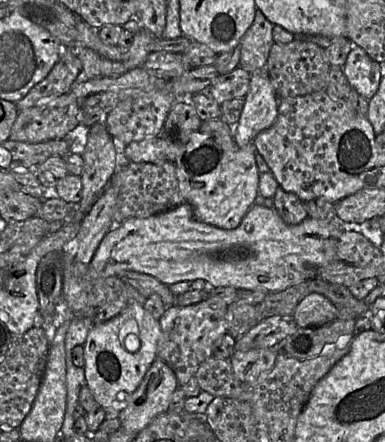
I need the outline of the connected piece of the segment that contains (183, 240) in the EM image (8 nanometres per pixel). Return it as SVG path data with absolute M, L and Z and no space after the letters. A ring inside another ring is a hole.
M184 203L176 208L165 211L163 213L150 216L147 218L130 218L122 222L121 224L115 224L113 228L105 235L95 254L89 263L89 265L83 265L77 262L74 258L74 246L70 247L64 255L64 269L63 269L63 286L62 286L62 299L68 305L68 307L77 314L86 303L86 295L90 290L90 284L95 280L101 278L107 278L112 276L119 276L124 271L135 271L150 275L167 286L173 285L179 282L192 282L195 280L204 280L212 285L214 288L231 286L236 289L246 289L246 290L264 290L268 293L275 293L278 291L283 291L291 286L303 283L305 280L315 277L315 270L319 267L325 266L332 262L337 255L338 240L343 232L342 223L338 219L334 219L334 222L324 223L315 219L307 218L302 223L298 225L287 225L282 218L277 214L274 209L269 209L261 207L258 205L253 205L248 211L241 224L233 230L223 230L211 226L209 224L198 221L193 212L193 208L188 203Z

